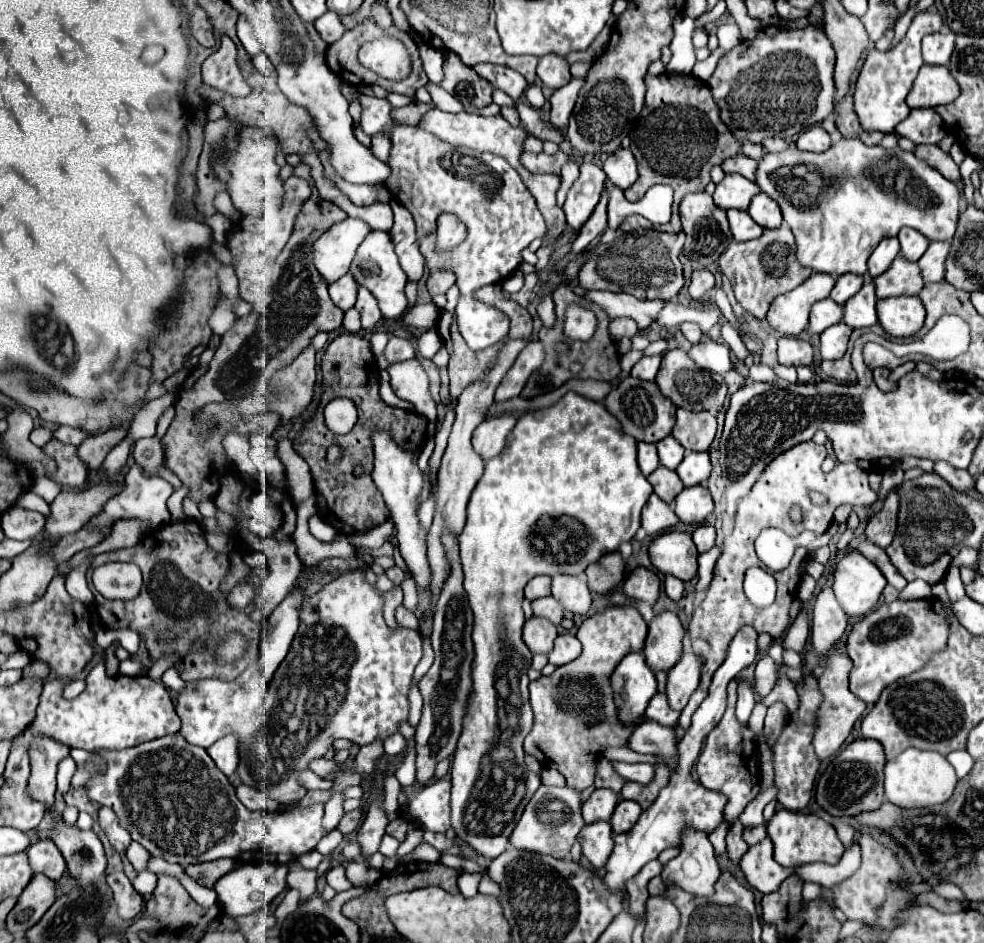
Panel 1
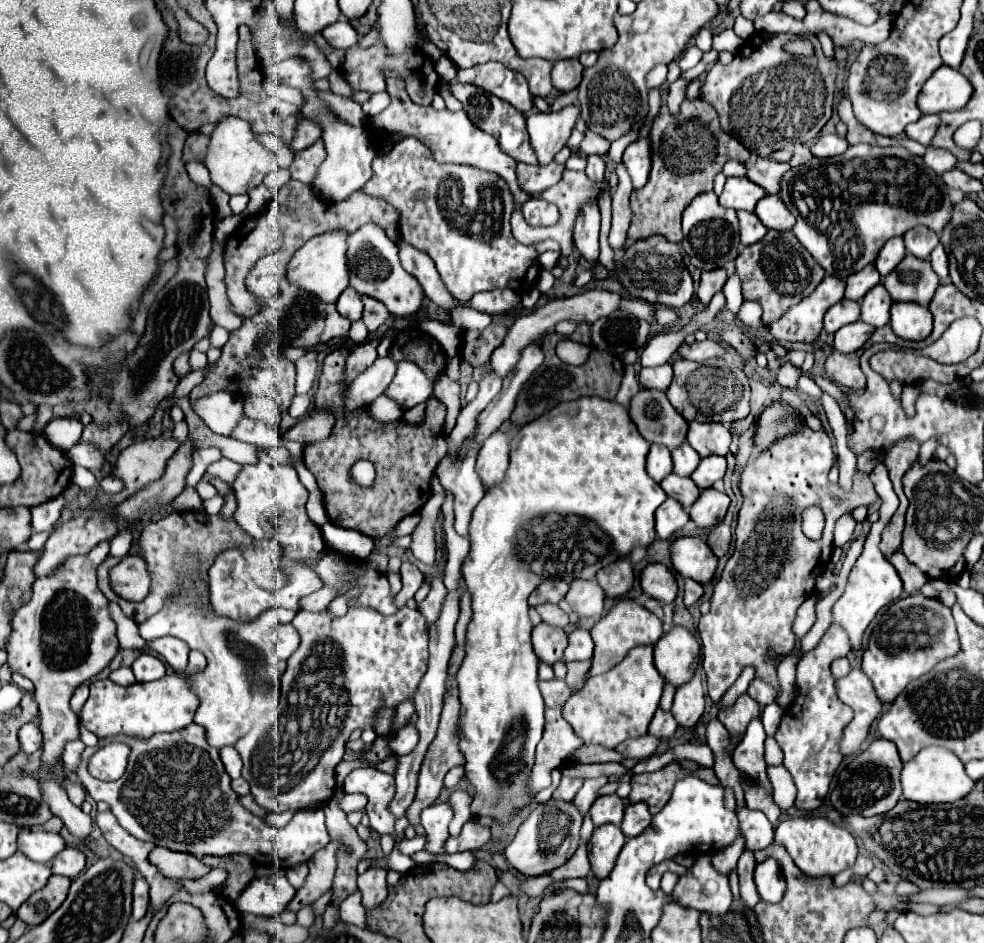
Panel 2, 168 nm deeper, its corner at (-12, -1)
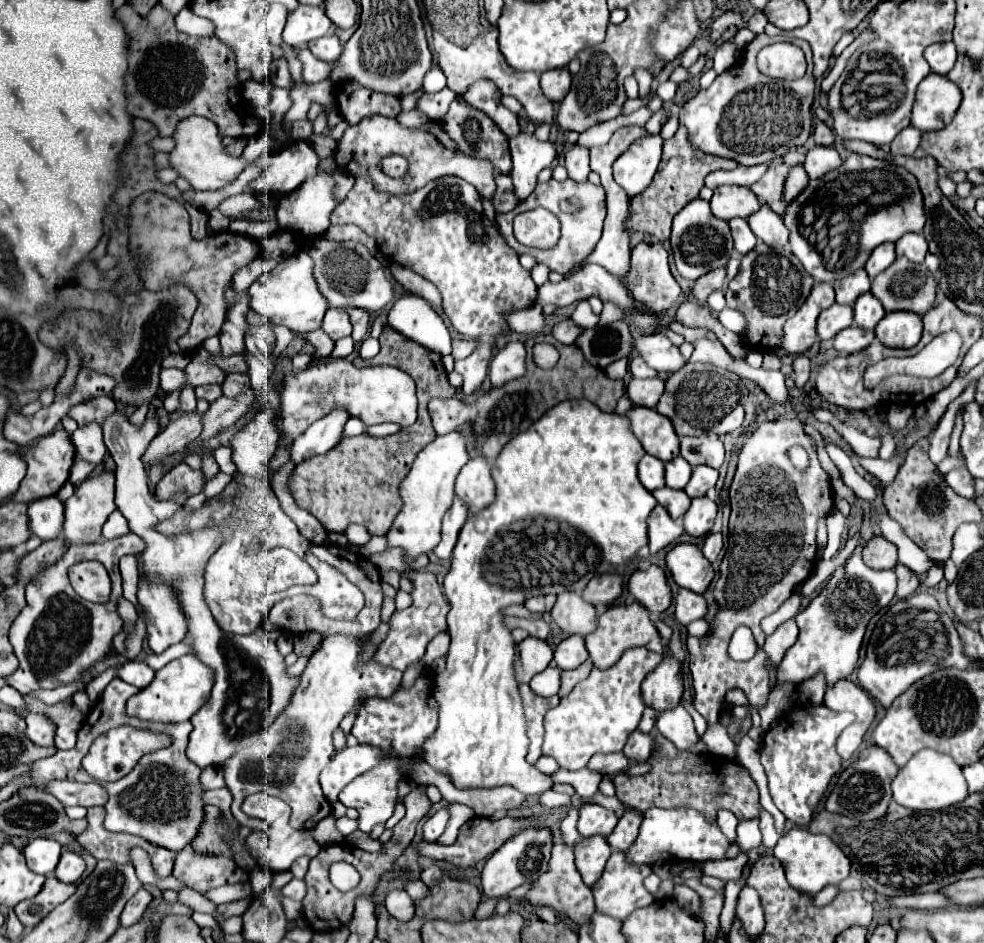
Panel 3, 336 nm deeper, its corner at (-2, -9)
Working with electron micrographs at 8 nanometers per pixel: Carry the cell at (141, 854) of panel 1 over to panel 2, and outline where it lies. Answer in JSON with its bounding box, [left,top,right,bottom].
[150,848,212,878]

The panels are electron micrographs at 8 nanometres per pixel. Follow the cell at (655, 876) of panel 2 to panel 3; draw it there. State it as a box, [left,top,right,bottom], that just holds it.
[592,852,652,920]

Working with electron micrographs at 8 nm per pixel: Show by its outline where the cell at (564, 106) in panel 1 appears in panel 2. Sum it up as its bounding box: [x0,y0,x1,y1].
[526,104,580,166]

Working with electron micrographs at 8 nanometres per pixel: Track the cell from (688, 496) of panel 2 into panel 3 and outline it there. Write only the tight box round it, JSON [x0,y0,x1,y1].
[652,486,690,520]

